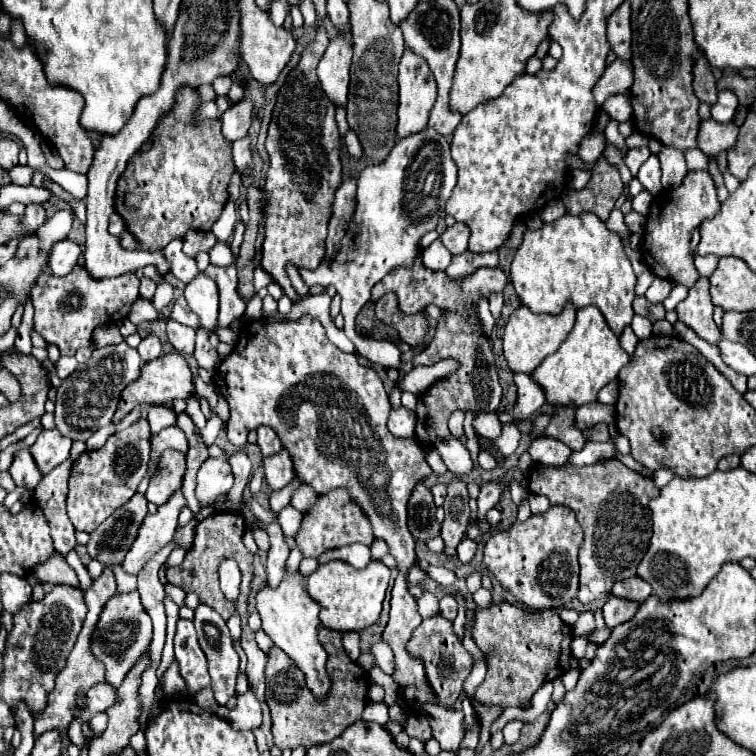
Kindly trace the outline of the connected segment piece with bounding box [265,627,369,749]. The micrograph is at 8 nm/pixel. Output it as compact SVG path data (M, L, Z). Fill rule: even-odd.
M325 627L319 629L319 641L329 653L327 661L327 673L333 679L333 687L329 691L327 701L313 701L313 695L309 695L309 689L305 685L305 679L301 677L301 671L289 661L289 657L273 647L267 655L267 705L271 709L273 719L273 737L275 745L279 749L295 749L297 745L313 747L319 743L329 743L335 737L339 737L349 725L361 719L361 713L367 705L367 691L369 691L369 679L363 677L365 671L351 663L345 651L341 649L341 633L333 633Z

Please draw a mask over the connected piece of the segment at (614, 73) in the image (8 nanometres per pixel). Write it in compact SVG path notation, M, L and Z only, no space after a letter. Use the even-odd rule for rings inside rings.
M615 59L607 67L607 83L601 83L599 87L593 89L597 105L603 105L603 101L615 93L629 93L631 85L633 85L631 65L625 63L623 59Z

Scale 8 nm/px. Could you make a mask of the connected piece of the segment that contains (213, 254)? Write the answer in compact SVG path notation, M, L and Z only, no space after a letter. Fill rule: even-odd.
M218 242L209 252L210 261L213 265L231 265L233 259L229 257L229 246L225 242Z

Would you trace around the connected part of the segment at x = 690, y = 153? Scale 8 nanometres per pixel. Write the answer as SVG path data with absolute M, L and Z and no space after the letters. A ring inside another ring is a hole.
M688 149L685 151L685 159L688 172L696 170L707 170L708 157L699 149Z

